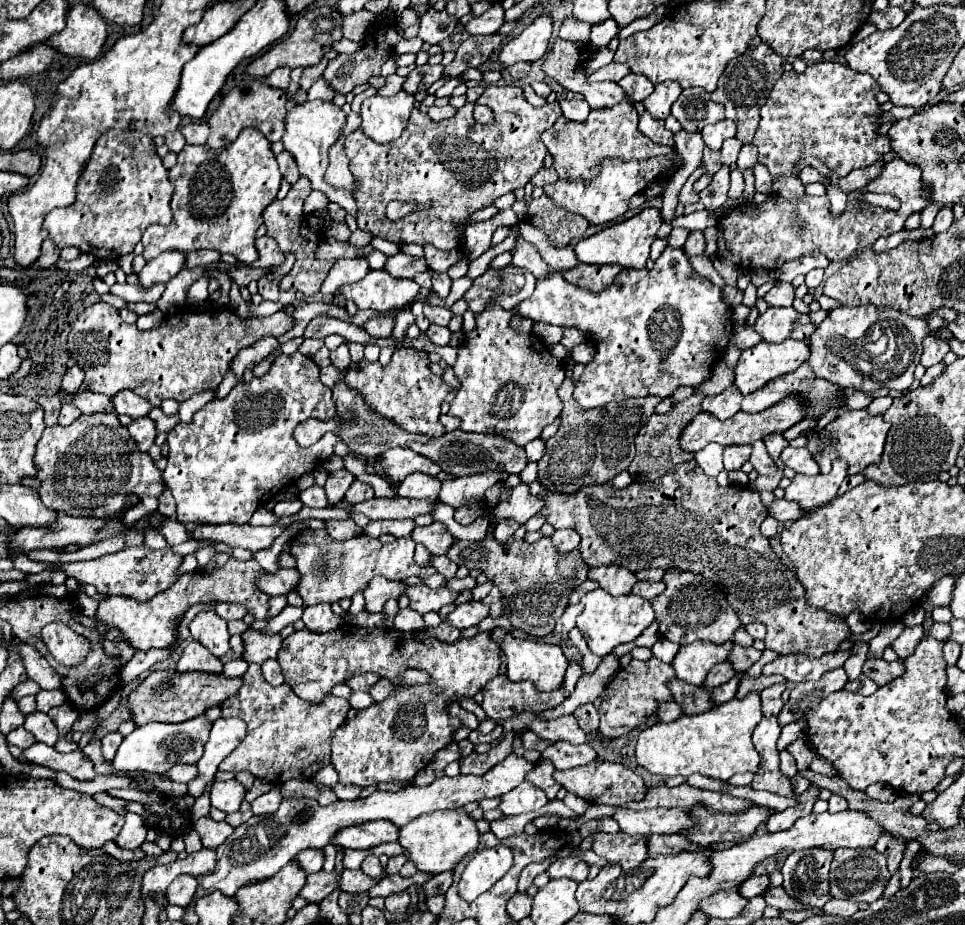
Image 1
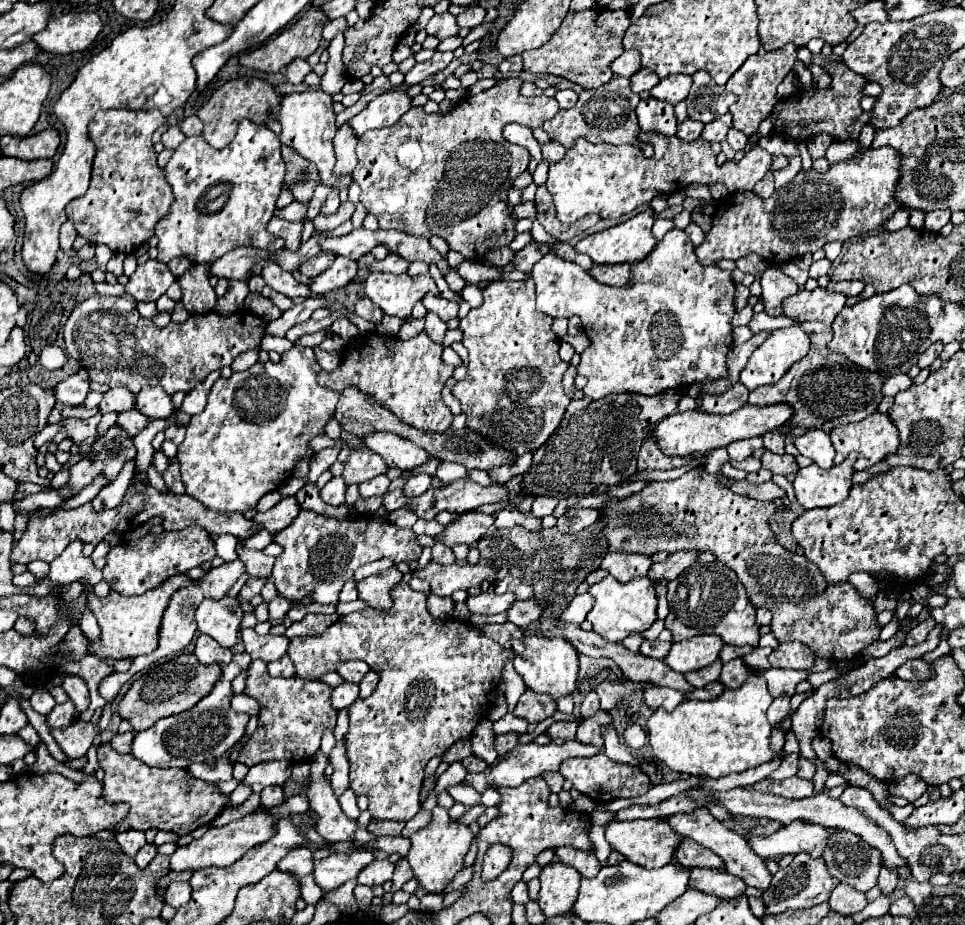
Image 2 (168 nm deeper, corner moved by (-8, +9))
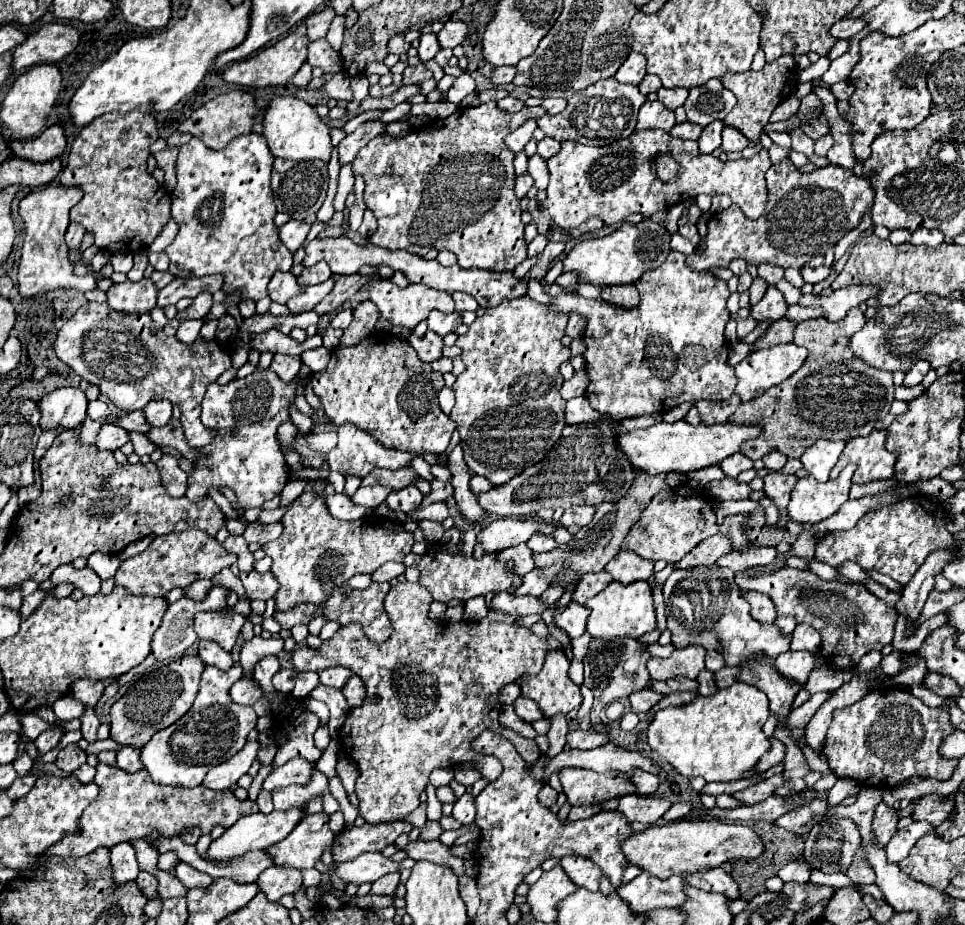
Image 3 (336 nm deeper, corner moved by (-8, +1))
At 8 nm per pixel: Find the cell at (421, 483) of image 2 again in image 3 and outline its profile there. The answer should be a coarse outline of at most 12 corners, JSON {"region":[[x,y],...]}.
{"region":[[398,489],[386,497],[392,511],[410,513],[420,507],[422,493]]}

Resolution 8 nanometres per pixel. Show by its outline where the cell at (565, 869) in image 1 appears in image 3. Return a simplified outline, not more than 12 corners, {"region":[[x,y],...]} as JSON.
{"region":[[570,855],[560,865],[576,887],[598,891],[602,873],[590,859]]}

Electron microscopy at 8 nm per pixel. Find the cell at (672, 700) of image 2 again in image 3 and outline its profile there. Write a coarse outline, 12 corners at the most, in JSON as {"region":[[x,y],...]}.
{"region":[[652,689],[628,695],[632,709],[648,713],[660,701]]}

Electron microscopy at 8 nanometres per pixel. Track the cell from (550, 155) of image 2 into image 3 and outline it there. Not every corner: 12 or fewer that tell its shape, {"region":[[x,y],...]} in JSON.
{"region":[[544,137],[538,141],[538,155],[550,159],[560,149],[556,139]]}

